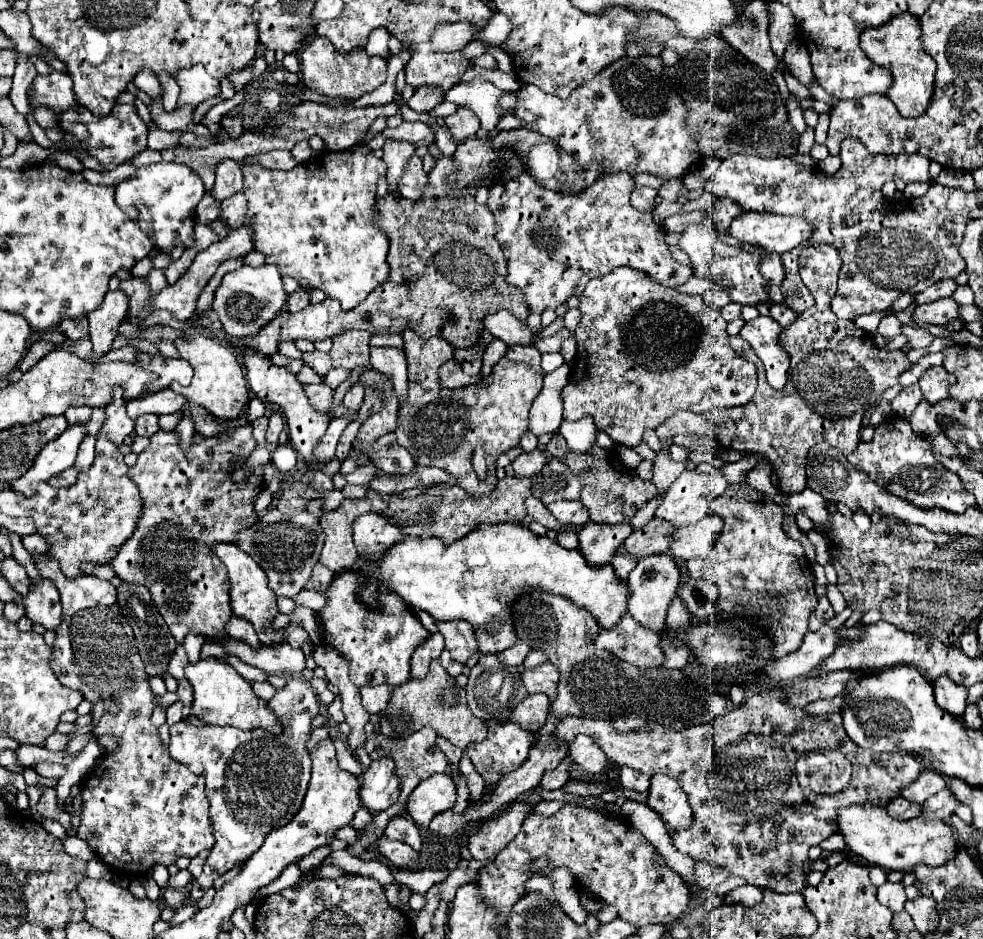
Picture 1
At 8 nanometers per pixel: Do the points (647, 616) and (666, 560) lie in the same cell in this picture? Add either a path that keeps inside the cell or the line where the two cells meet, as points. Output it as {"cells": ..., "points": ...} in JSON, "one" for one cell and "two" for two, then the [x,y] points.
{"cells":"one","points":[[672,581]]}

